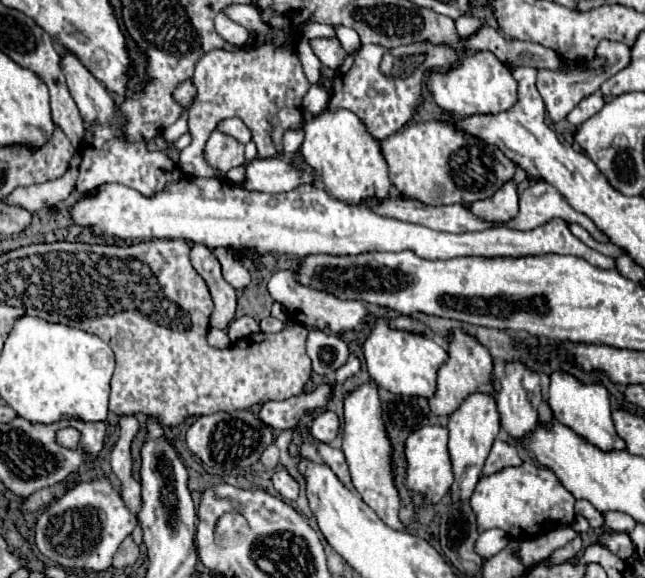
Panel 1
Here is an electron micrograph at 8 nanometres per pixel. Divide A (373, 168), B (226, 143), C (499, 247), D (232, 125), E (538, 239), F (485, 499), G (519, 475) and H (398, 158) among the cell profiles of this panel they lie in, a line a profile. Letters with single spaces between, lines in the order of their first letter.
A
B
C E
D
F G
H

